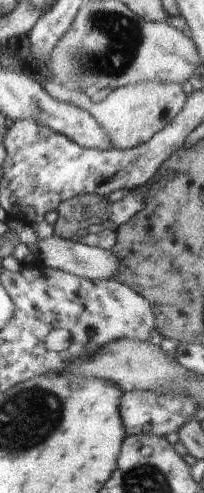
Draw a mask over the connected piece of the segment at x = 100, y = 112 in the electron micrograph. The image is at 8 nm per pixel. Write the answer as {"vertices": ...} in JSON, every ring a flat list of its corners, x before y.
{"vertices":[[40,79,43,88,55,100,71,103,90,112,101,126,101,130,105,132,106,138,110,140,111,149,122,151,145,144,153,135,163,130,181,112,186,101,181,85,177,83,140,81,124,87,117,87,111,90,111,93,101,102,92,103,90,97,77,89,69,90,50,80]]}

